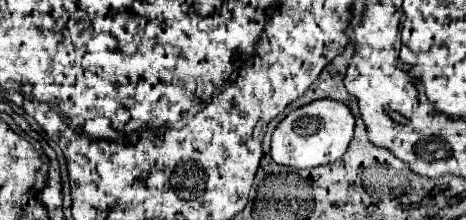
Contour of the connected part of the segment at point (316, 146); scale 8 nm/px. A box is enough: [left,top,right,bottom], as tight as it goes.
[271,100,355,168]

